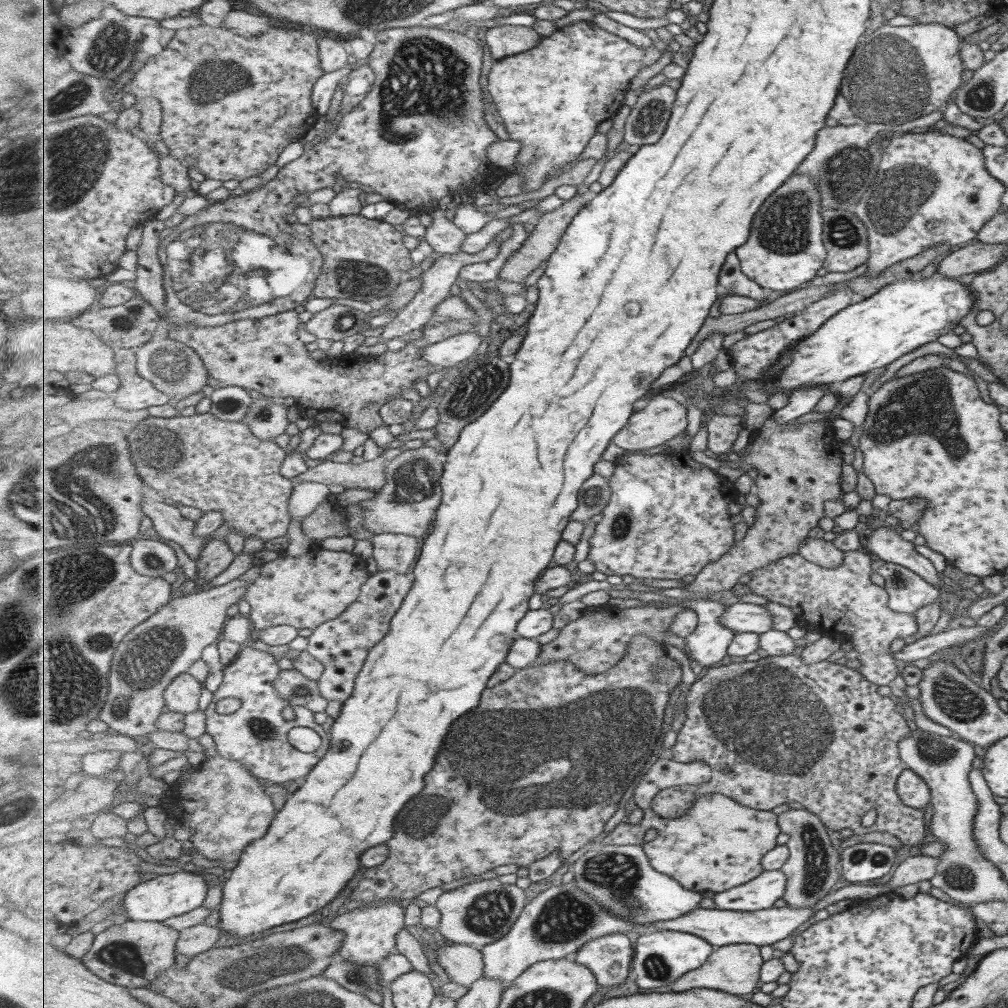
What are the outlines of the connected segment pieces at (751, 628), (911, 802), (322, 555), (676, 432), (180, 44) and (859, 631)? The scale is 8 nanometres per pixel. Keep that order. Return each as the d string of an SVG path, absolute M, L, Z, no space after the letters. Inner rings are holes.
M738 602L729 606L726 616L722 618L726 626L736 633L758 633L764 635L774 630L772 614L760 604L744 604Z
M908 768L900 773L896 790L900 800L912 808L923 810L931 802L931 790L926 781Z
M321 548L303 556L280 553L277 559L264 564L256 583L250 586L246 600L252 607L252 642L262 640L262 632L276 626L291 625L300 630L316 630L322 624L337 620L361 599L363 588L371 580L367 562L348 552Z
M656 392L654 396L658 396L658 398L652 398L652 404L648 404L641 411L635 412L633 418L630 419L629 426L617 436L615 442L618 446L628 451L648 450L648 448L662 446L662 444L674 440L676 436L680 436L688 430L688 424L690 424L688 407L669 397L666 393L664 395L664 392Z
M202 24L200 26L192 26L190 28L183 28L182 30L179 30L176 32L176 36L172 39L172 41L167 46L167 49L164 50L164 52L161 52L159 55L156 55L155 57L152 57L146 65L144 65L142 68L140 68L136 74L134 79L132 79L132 82L130 84L126 85L126 88L124 88L124 91L126 93L132 93L132 95L136 95L138 99L142 98L158 98L160 102L162 102L163 108L165 110L164 114L164 123L163 123L163 129L162 129L162 140L165 142L165 144L168 146L170 150L170 154L174 156L175 158L180 159L182 163L186 164L186 160L188 158L192 158L196 160L194 168L198 168L207 178L213 178L218 179L223 182L226 182L226 180L238 180L239 182L242 182L242 180L248 180L248 178L252 178L252 176L262 176L270 166L277 165L280 161L281 155L288 149L288 146L295 144L296 142L299 142L306 134L307 132L314 126L320 125L320 118L318 114L318 110L314 108L314 104L312 104L312 94L314 94L314 86L316 86L316 82L326 74L326 70L324 67L324 64L322 64L321 61L321 41L320 38L316 38L314 34L308 34L308 32L314 32L314 31L308 31L306 29L297 30L297 29L288 29L288 28L278 28L278 27L272 27L272 30L270 32L266 32L266 34L263 34L262 36L255 36L254 38L246 38L245 36L240 36L239 34L236 34L233 30L230 30L229 28L226 28L224 26L218 27L218 26L212 26L210 24Z
M856 549L854 552L846 552L845 557L845 563L840 568L822 568L821 565L805 560L805 557L798 553L780 559L766 568L760 568L758 572L752 572L751 575L754 577L747 586L755 595L767 597L772 603L780 603L792 608L799 625L804 626L808 632L819 629L823 636L840 636L848 643L852 643L853 648L860 654L858 660L861 664L859 667L861 675L865 676L865 679L872 684L886 686L900 674L895 665L896 659L893 657L892 651L889 650L890 645L898 638L912 640L917 637L916 616L890 610L888 593L871 580L875 558L870 553L864 554Z

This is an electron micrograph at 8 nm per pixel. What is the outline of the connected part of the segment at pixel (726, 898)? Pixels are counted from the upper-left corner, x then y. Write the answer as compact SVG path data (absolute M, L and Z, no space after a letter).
M783 870L764 871L757 879L729 891L716 893L717 908L738 912L756 912L782 905L789 888L789 876Z

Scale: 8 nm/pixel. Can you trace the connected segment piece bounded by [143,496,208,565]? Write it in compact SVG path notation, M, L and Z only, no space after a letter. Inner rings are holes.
M150 496L143 500L143 508L147 516L153 519L159 538L179 543L198 565L202 562L208 543L204 541L205 536L197 534L196 521L182 516L180 508L173 502L158 502Z

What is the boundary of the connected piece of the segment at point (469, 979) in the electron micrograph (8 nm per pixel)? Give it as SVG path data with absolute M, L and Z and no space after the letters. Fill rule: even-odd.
M447 943L441 948L439 964L451 977L451 982L469 989L485 976L487 965L482 948L458 943Z

